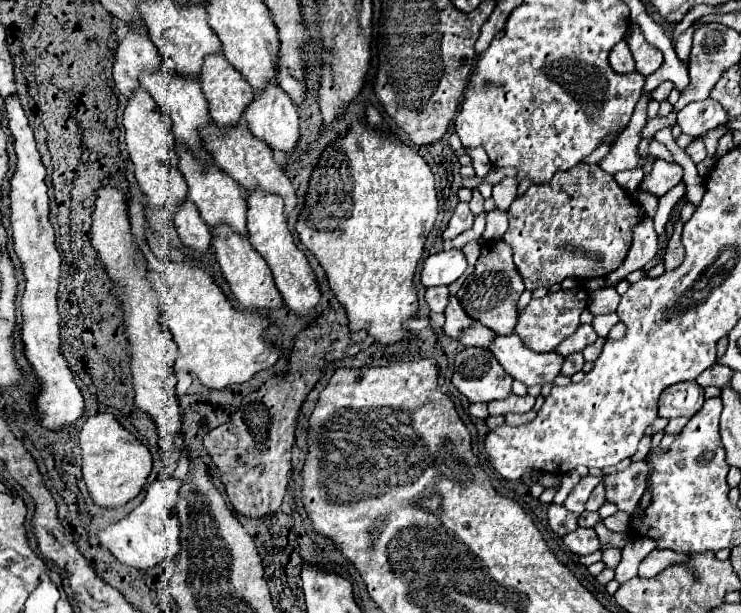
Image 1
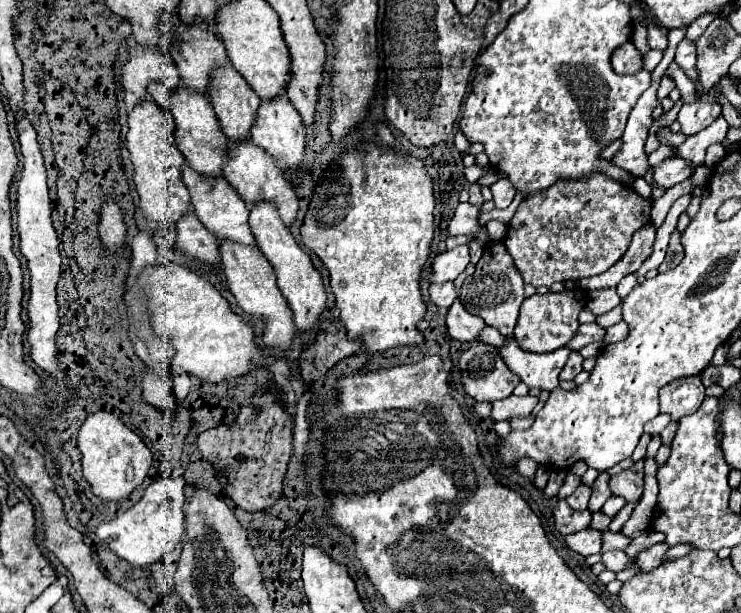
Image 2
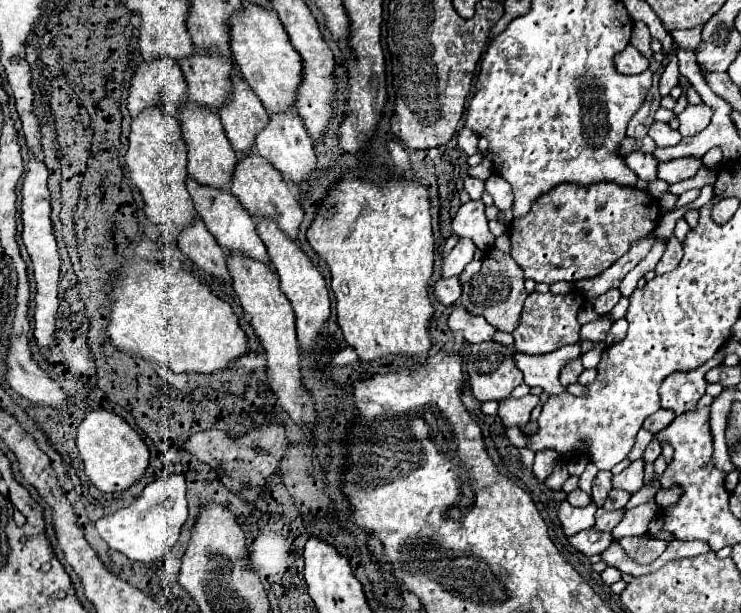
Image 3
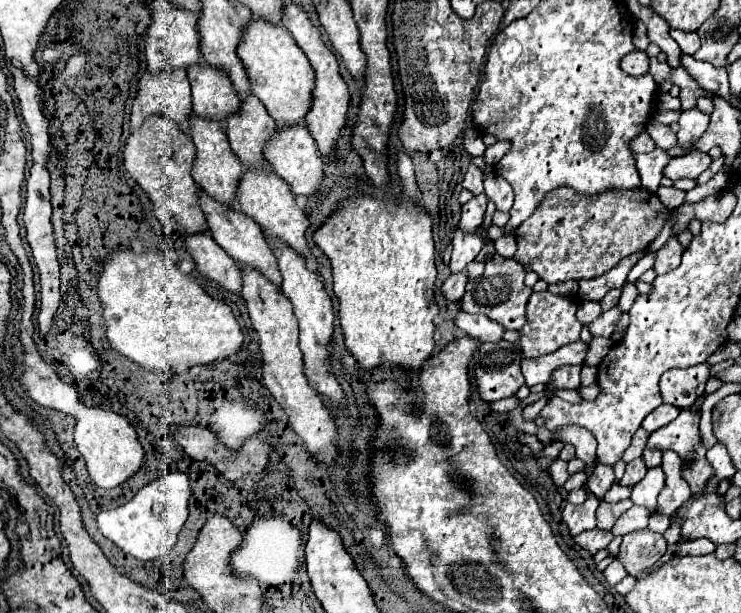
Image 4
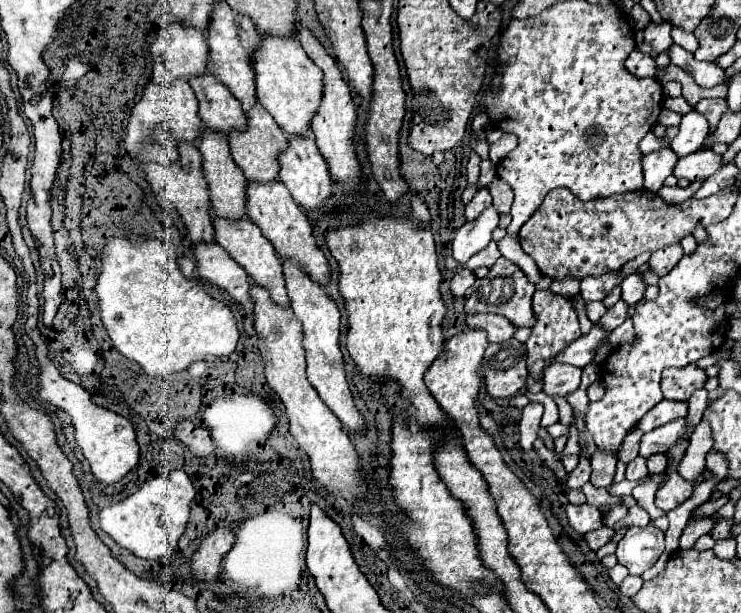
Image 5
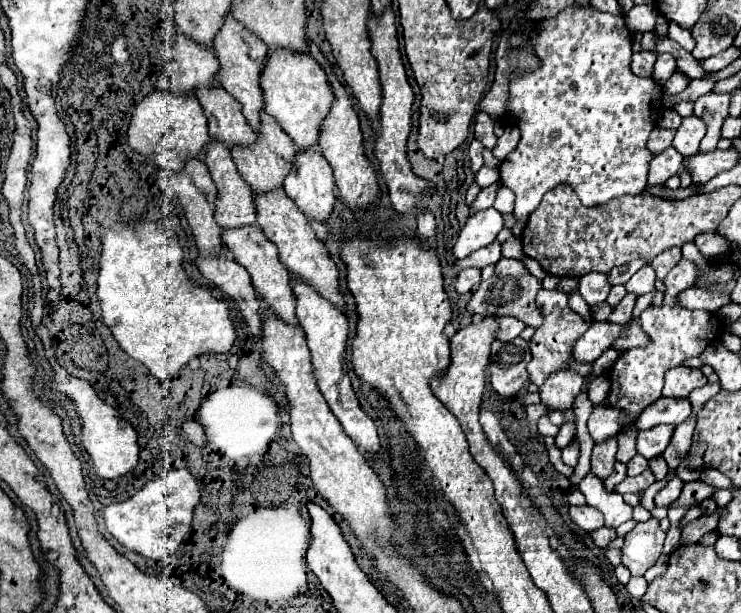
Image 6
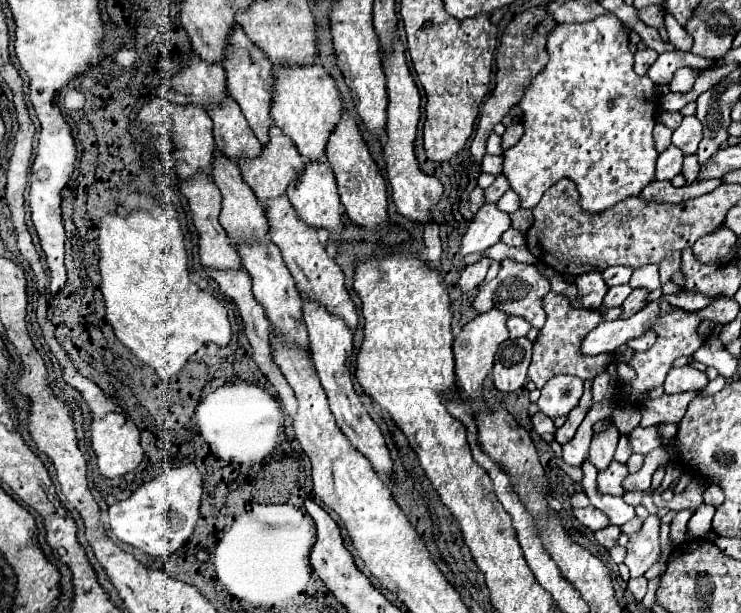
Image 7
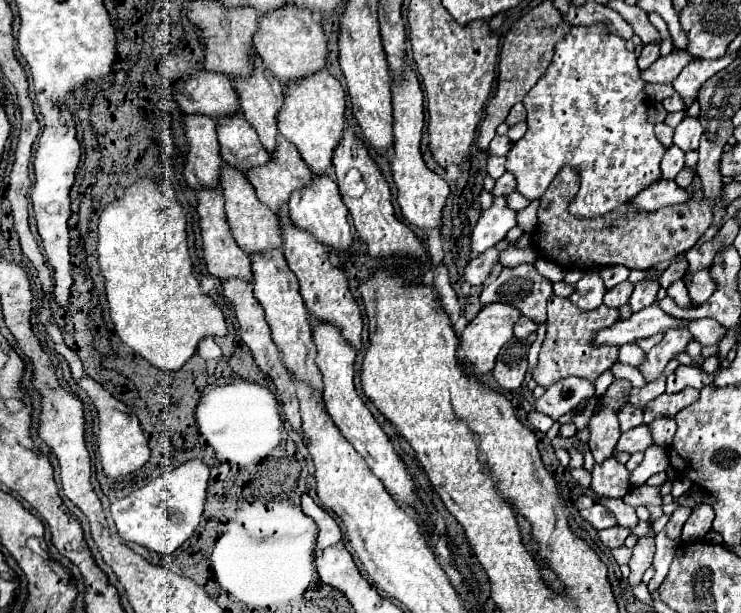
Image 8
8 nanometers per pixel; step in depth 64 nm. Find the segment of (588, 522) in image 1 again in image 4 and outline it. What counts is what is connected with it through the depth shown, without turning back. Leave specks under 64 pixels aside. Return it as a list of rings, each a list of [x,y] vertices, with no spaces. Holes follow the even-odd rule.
[[[630,498],[620,500],[620,502],[616,502],[615,504],[610,504],[602,500],[596,510],[597,528],[611,531],[615,524],[614,520],[622,512],[626,512],[630,506],[632,506],[632,500]]]

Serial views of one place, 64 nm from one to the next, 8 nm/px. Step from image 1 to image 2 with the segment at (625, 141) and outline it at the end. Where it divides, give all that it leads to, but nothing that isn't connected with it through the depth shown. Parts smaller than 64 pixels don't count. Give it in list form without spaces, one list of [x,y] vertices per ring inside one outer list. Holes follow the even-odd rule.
[[[678,28],[678,30],[670,30],[670,32],[668,32],[668,48],[664,50],[664,58],[662,58],[662,62],[652,70],[652,84],[650,84],[650,88],[644,92],[644,96],[640,96],[636,108],[630,112],[630,118],[628,118],[624,136],[622,136],[624,146],[622,146],[622,150],[612,158],[614,164],[620,164],[620,168],[626,168],[626,170],[632,172],[634,176],[646,176],[646,172],[652,170],[652,166],[650,166],[650,162],[648,162],[648,154],[644,152],[644,144],[648,137],[648,130],[650,130],[650,126],[652,126],[652,122],[654,122],[654,120],[652,120],[652,110],[660,104],[658,98],[656,98],[656,92],[658,92],[660,78],[662,78],[664,72],[668,70],[668,64],[674,60],[676,46],[678,46],[680,40],[684,38],[684,34],[686,34],[686,28]]]

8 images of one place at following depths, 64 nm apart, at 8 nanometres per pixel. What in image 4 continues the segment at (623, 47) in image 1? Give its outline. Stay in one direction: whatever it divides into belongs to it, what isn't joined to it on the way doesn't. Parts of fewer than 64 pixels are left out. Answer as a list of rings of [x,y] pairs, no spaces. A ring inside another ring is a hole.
[[[632,50],[628,56],[624,56],[624,60],[620,62],[620,68],[630,76],[642,76],[642,74],[648,74],[650,60],[648,60],[646,52]]]

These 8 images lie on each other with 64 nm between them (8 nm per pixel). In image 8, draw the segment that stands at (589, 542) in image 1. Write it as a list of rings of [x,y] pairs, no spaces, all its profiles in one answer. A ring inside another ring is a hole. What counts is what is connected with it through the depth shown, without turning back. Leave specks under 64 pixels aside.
[[[616,526],[616,528],[608,528],[608,530],[600,530],[598,536],[600,540],[608,546],[608,548],[620,548],[624,546],[624,540],[628,538],[630,530],[622,528],[622,526]]]

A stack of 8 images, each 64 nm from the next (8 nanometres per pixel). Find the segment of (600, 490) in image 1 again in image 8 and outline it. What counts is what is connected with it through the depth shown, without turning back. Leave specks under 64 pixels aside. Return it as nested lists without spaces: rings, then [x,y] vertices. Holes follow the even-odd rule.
[[[624,378],[614,380],[608,390],[598,398],[598,412],[590,418],[590,450],[594,460],[606,460],[612,456],[612,448],[620,438],[620,424],[618,424],[618,410],[628,402],[632,384]]]

